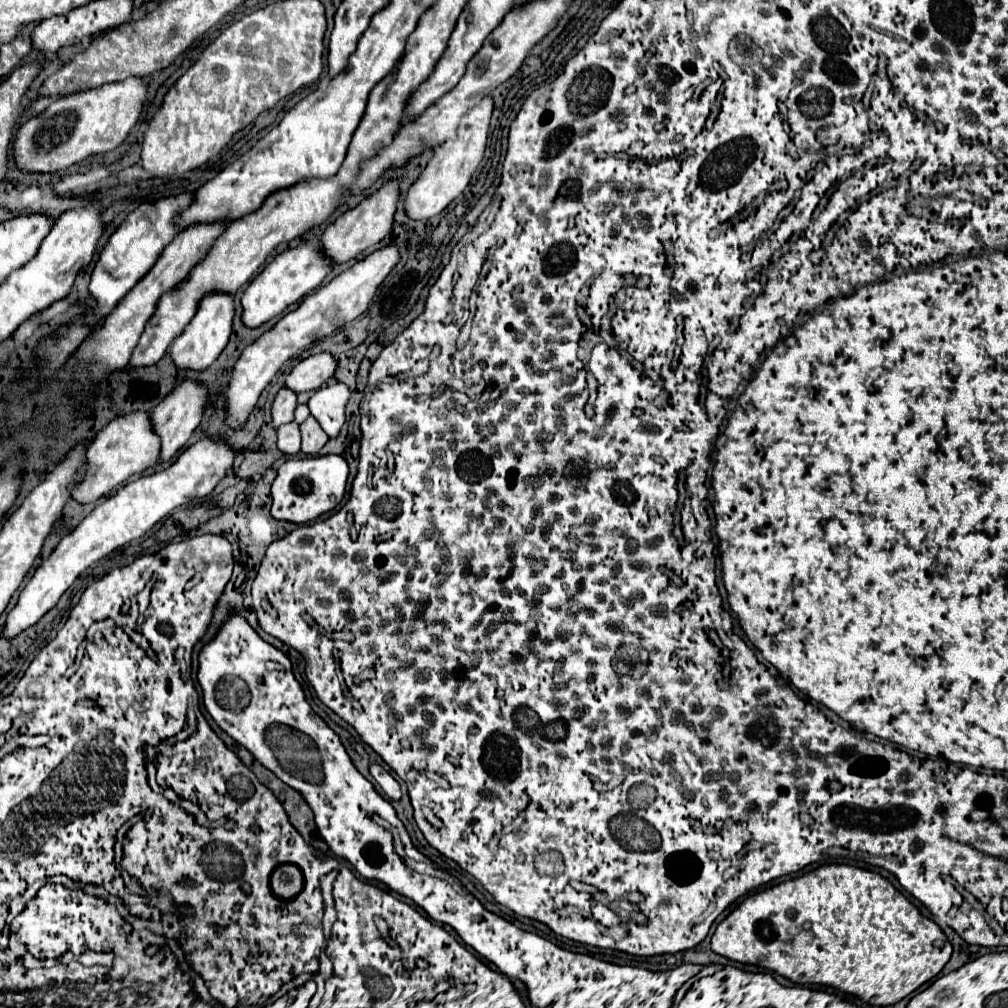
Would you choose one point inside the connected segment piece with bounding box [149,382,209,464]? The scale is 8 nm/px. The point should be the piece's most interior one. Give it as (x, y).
(174, 419)

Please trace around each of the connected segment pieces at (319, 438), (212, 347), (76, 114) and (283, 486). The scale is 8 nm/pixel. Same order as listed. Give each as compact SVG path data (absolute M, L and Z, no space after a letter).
M309 416L303 424L301 424L301 452L307 454L307 456L315 456L323 446L325 442L329 440L329 436L321 430L319 422Z
M209 294L205 300L201 300L197 314L189 322L189 326L185 328L181 338L177 338L169 350L175 366L181 370L195 370L195 372L207 370L229 342L233 314L235 314L233 296L229 296L229 294Z
M127 78L125 82L99 86L97 90L71 94L71 96L63 96L63 98L55 100L41 114L29 118L27 122L23 122L19 126L15 140L13 140L13 148L11 148L11 156L15 160L17 170L29 172L29 174L35 174L35 172L53 174L53 172L65 170L77 162L83 162L85 158L89 158L93 154L103 154L103 152L117 148L125 140L129 130L137 124L137 120L141 116L141 106L145 102L145 94L147 94L147 84L143 82L143 78Z
M327 454L327 456L315 456L315 458L293 458L279 466L277 478L271 486L271 516L275 520L285 520L293 524L307 524L321 514L333 510L345 494L347 484L347 462L341 456Z

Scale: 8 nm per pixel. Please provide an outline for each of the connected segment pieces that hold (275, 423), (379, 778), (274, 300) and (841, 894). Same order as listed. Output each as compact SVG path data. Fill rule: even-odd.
M281 388L271 404L271 426L279 428L281 424L293 422L293 410L297 406L297 396L285 388Z
M371 764L371 776L375 778L375 782L383 788L383 792L387 794L387 798L391 800L399 800L401 798L401 788L399 782L379 764Z
M305 242L299 248L285 250L271 264L267 264L263 268L263 272L243 292L243 298L241 298L241 306L243 306L241 322L247 328L259 328L261 324L265 324L271 318L275 318L277 314L281 314L287 306L299 302L309 292L319 288L319 284L323 282L323 278L329 272L331 272L331 262L323 254L319 254L317 242Z
M827 864L745 898L715 928L711 950L733 962L773 970L795 984L833 986L871 1006L893 1006L913 994L943 970L953 952L941 928L925 918L889 880L847 864Z

